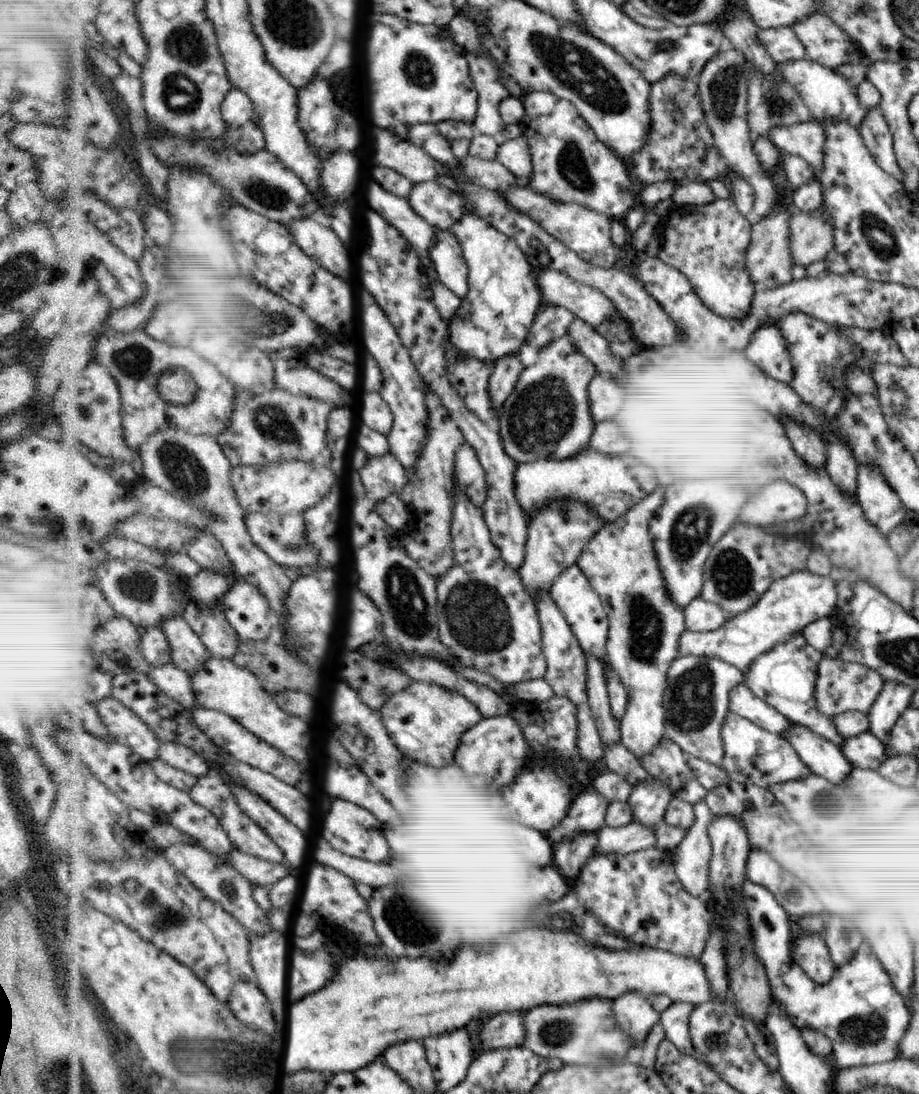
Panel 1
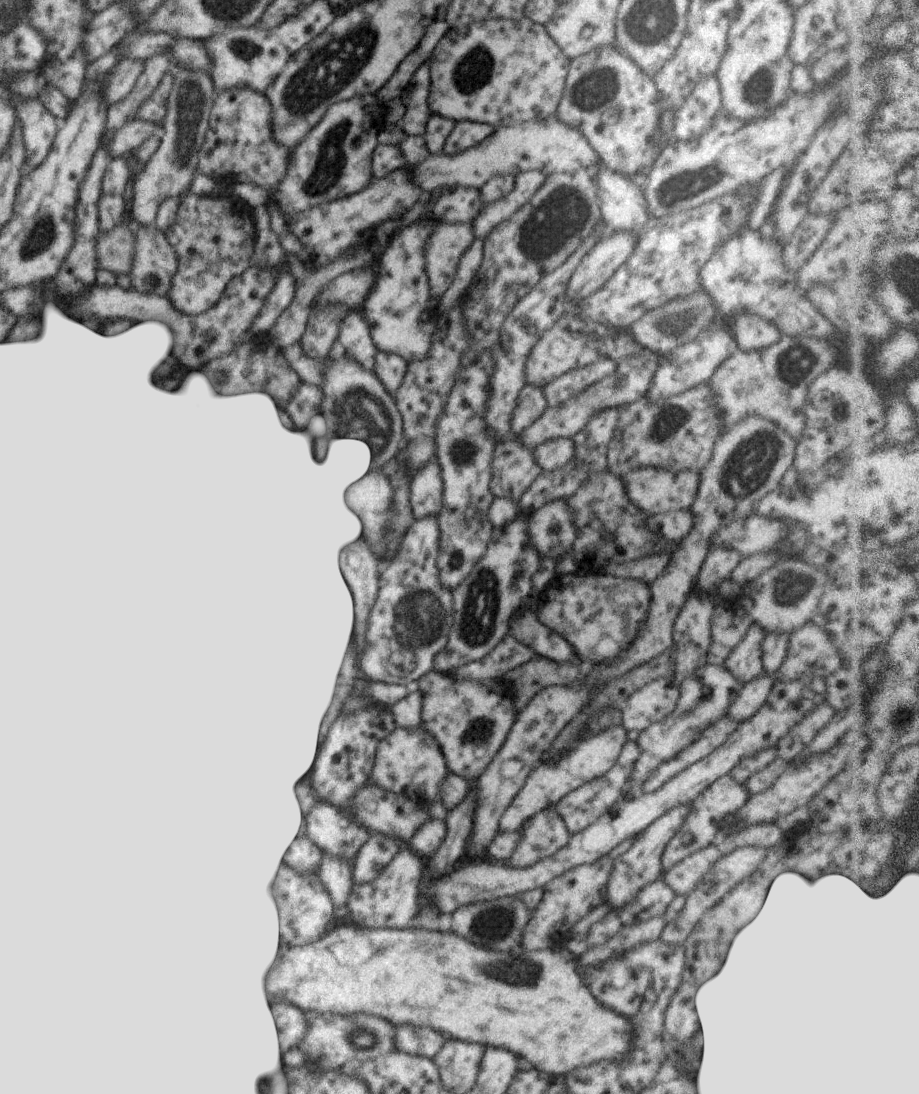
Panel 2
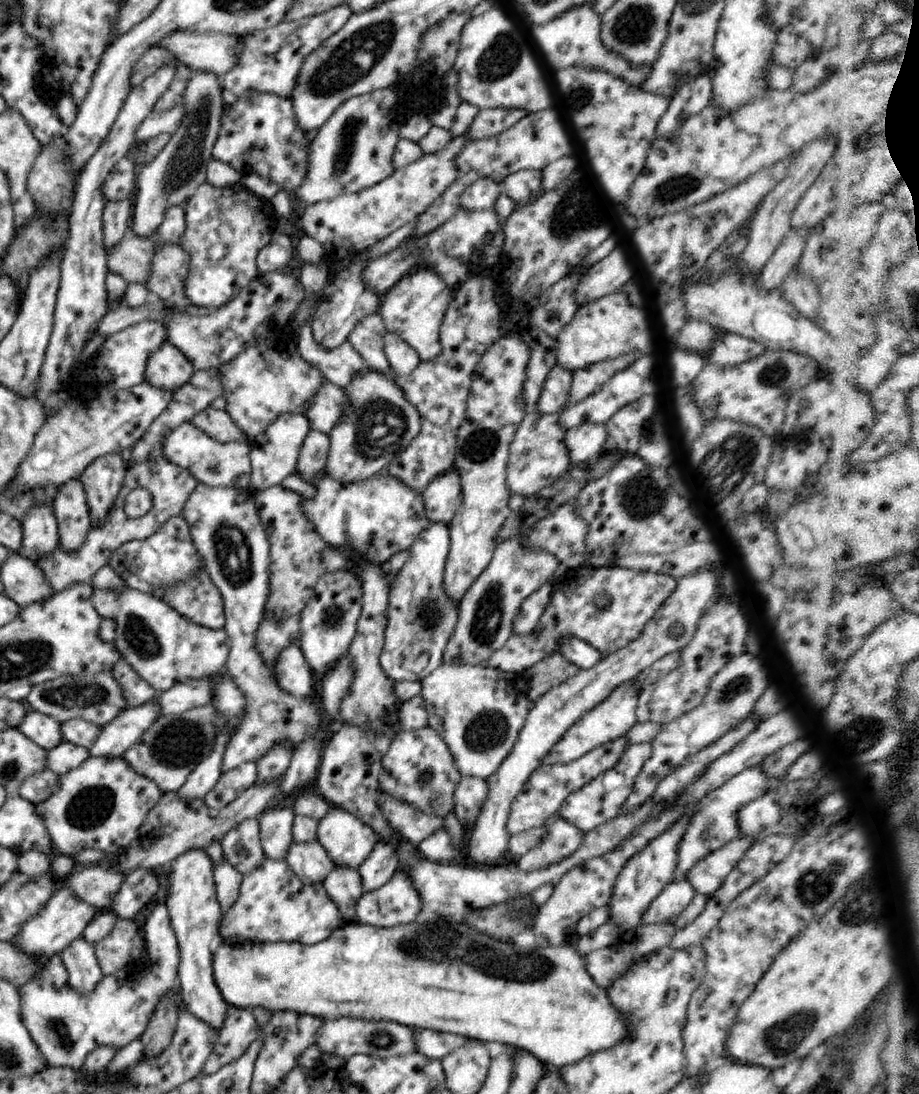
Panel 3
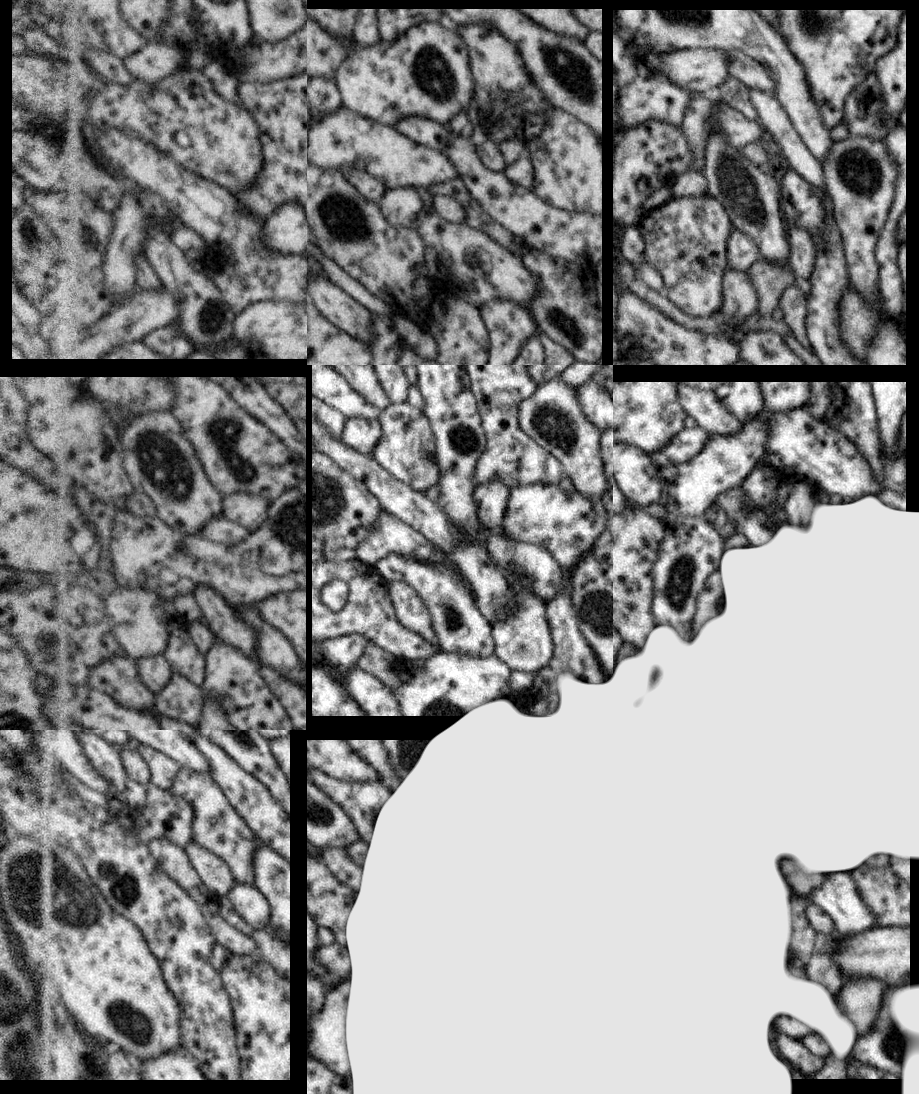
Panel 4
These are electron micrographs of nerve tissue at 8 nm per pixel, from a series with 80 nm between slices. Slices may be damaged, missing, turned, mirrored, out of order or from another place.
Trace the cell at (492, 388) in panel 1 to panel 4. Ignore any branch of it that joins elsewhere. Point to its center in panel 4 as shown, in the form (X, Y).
(531, 359)

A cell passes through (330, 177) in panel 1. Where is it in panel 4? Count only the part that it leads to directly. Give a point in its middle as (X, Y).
(288, 231)

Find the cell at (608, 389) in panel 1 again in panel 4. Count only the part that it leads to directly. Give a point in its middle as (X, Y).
(596, 405)

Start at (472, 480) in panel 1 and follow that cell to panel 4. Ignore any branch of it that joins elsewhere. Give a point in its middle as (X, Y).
(490, 499)

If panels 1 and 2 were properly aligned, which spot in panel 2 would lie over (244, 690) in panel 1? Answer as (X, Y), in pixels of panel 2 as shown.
(700, 688)

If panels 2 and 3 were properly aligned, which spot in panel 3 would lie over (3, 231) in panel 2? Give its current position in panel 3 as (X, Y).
(8, 229)

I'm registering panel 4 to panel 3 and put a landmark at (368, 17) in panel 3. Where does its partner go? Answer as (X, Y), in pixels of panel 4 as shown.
(562, 36)

